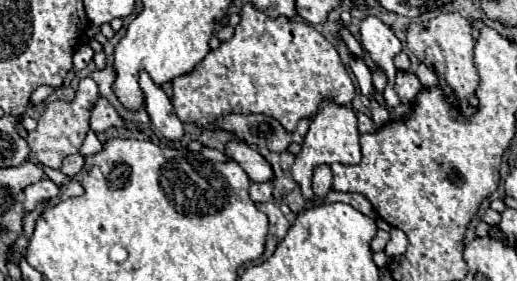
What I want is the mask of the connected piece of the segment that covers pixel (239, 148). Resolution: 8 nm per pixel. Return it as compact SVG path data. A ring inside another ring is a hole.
M242 142L226 144L226 156L236 160L246 170L252 182L266 182L266 180L272 182L274 180L272 166L266 162L266 158L260 152L248 148L246 144Z

